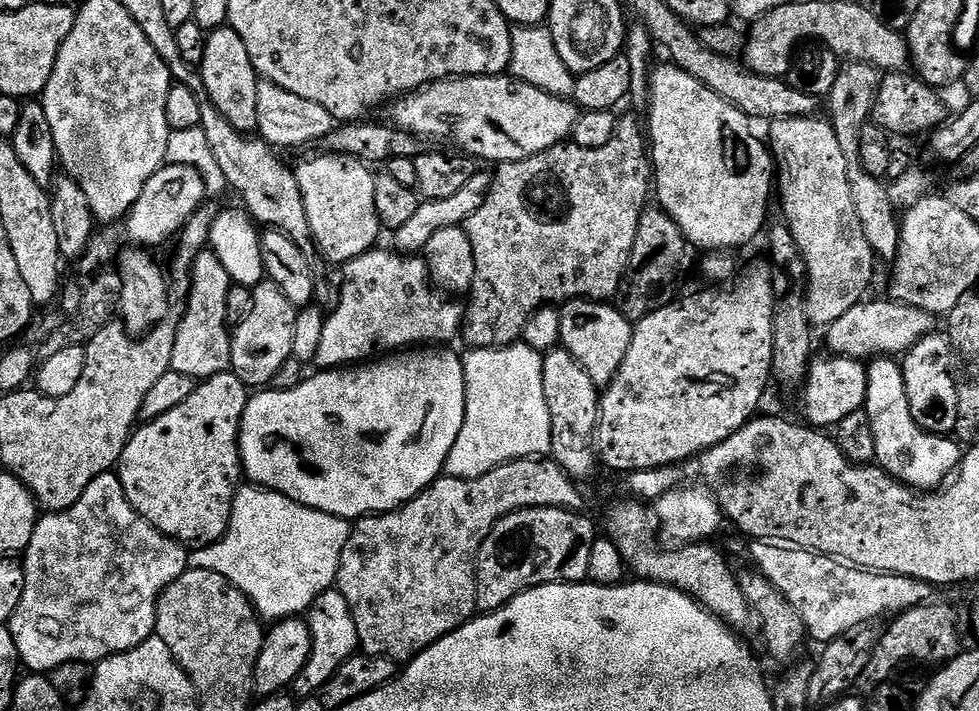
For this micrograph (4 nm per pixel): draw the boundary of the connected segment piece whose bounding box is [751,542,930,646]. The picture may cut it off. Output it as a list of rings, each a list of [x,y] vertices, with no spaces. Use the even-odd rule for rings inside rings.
[[[756,542],[751,546],[755,571],[774,585],[794,610],[798,610],[805,633],[811,639],[813,636],[820,646],[863,629],[860,628],[863,624],[879,616],[895,617],[929,599],[929,585],[909,576],[870,572],[835,556],[821,556],[807,548],[785,546],[780,542]]]

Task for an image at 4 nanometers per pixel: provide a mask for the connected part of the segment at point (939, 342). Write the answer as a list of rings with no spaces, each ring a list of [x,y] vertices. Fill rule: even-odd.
[[[937,330],[923,336],[902,356],[906,398],[910,402],[910,414],[914,422],[935,436],[948,436],[955,433],[958,422],[958,391],[955,389],[952,373],[951,342],[943,331]]]

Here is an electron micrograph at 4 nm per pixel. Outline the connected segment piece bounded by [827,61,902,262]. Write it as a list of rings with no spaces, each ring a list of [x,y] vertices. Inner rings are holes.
[[[845,61],[840,72],[836,72],[828,96],[828,108],[832,129],[838,134],[838,146],[842,146],[842,154],[848,163],[848,181],[854,194],[854,206],[858,210],[858,218],[862,222],[862,230],[866,234],[866,242],[870,242],[872,251],[881,261],[895,261],[900,250],[901,217],[896,216],[896,208],[892,205],[892,196],[888,193],[889,185],[883,179],[871,176],[860,163],[860,145],[865,135],[864,123],[871,121],[876,107],[877,90],[882,79],[879,69],[874,65],[860,61]]]

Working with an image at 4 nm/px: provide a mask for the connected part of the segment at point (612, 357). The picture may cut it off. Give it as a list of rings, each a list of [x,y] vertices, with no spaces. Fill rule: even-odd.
[[[569,300],[560,308],[562,330],[559,347],[565,348],[584,367],[597,386],[611,384],[632,341],[633,321],[628,321],[618,309],[610,305],[598,300]]]

